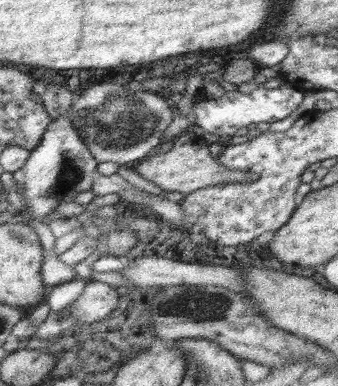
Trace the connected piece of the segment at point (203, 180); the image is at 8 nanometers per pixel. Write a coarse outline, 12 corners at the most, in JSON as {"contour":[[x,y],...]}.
{"contour":[[187,127],[135,167],[165,192],[255,181],[213,158]]}

